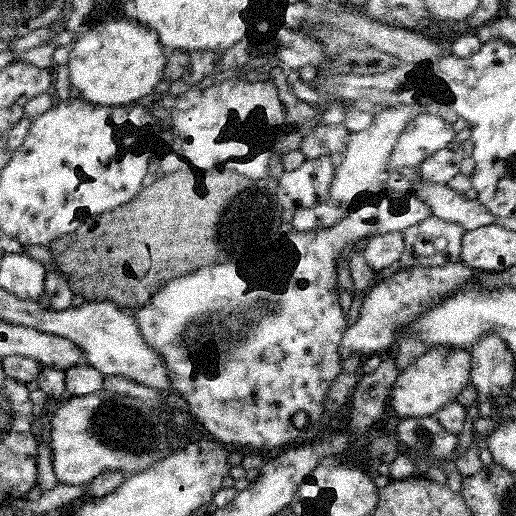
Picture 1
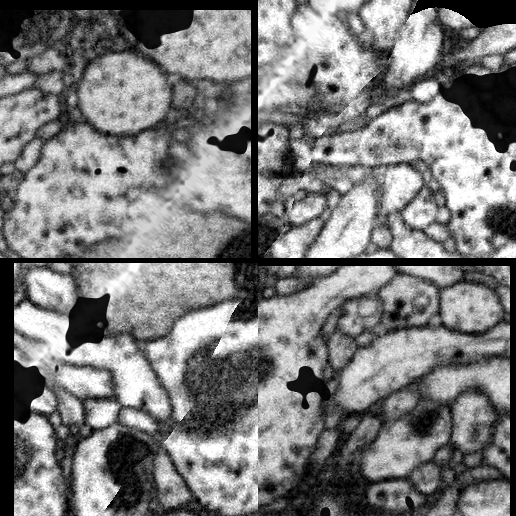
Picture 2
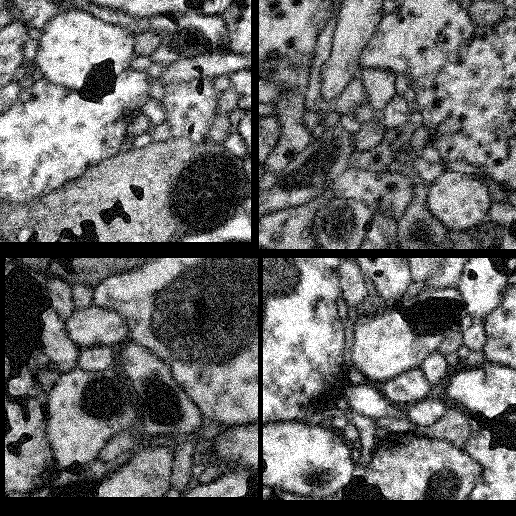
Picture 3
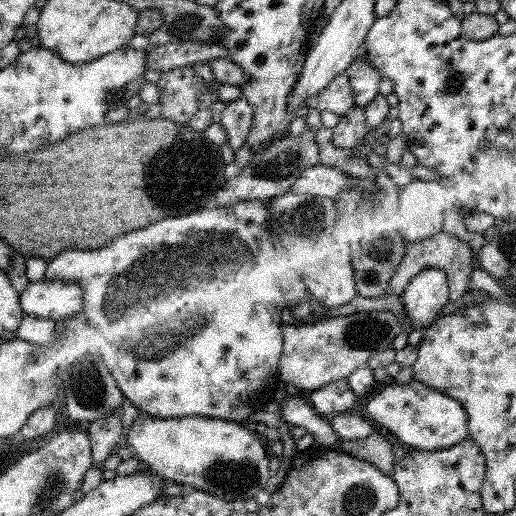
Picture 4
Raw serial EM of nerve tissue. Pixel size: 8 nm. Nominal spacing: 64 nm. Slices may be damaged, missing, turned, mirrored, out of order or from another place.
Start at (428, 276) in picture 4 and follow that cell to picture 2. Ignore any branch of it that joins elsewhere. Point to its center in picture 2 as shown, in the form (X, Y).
(473, 417)

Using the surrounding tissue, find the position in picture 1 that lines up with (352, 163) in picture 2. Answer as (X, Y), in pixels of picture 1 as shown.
(367, 103)

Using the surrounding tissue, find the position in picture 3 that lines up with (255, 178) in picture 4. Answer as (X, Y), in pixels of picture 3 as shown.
(283, 191)

